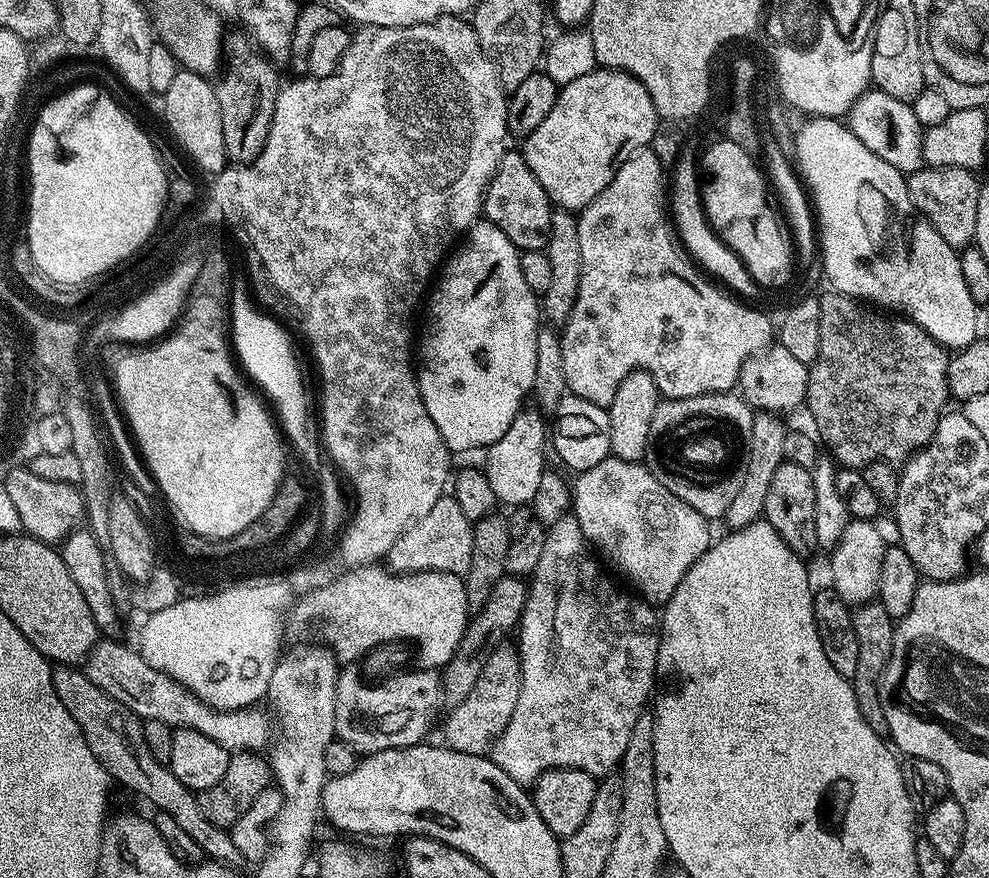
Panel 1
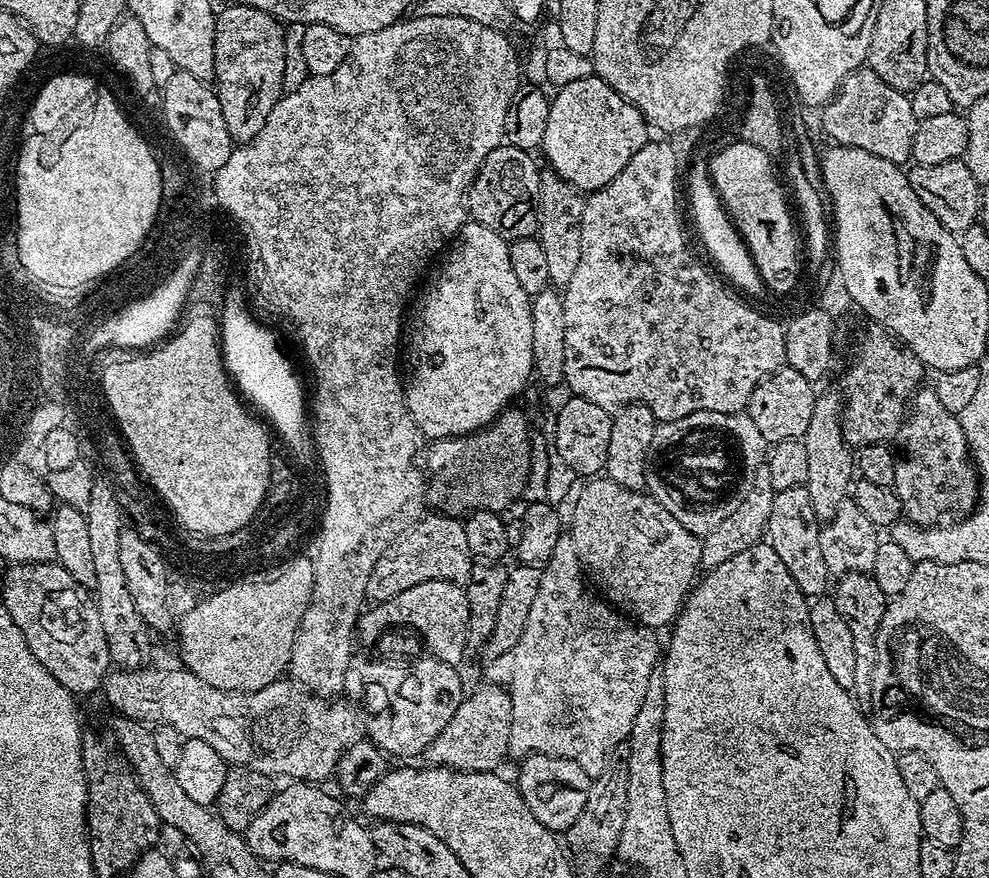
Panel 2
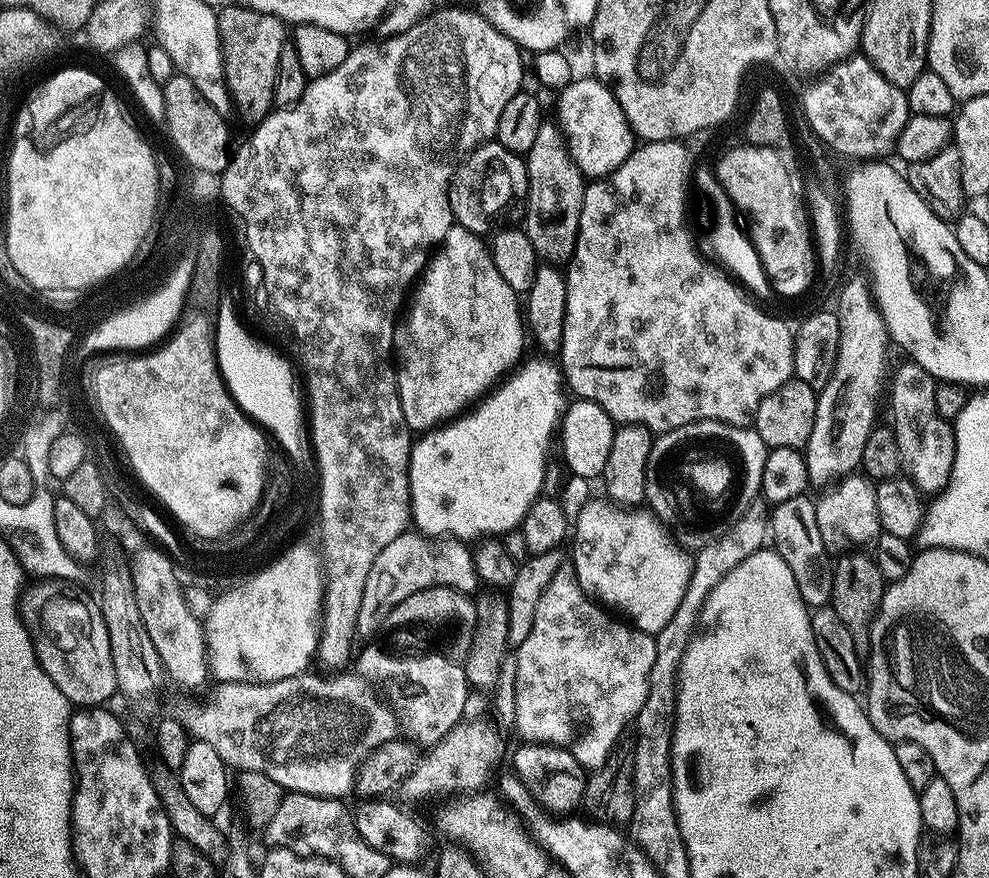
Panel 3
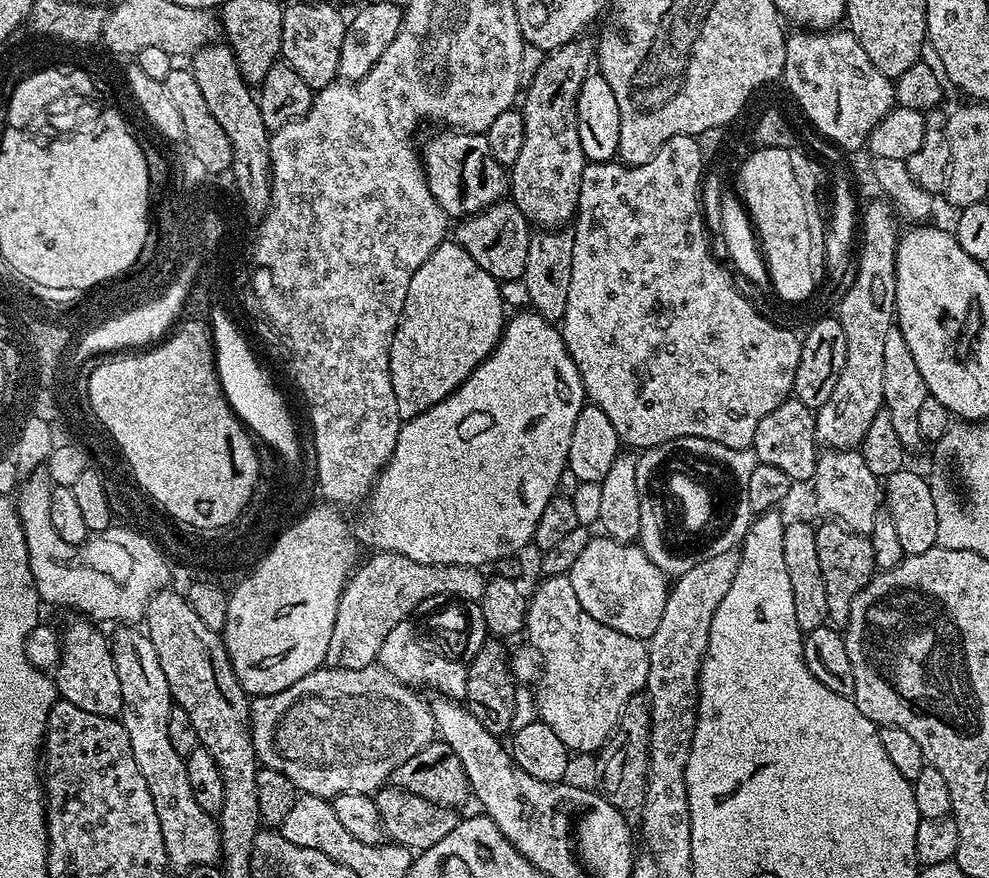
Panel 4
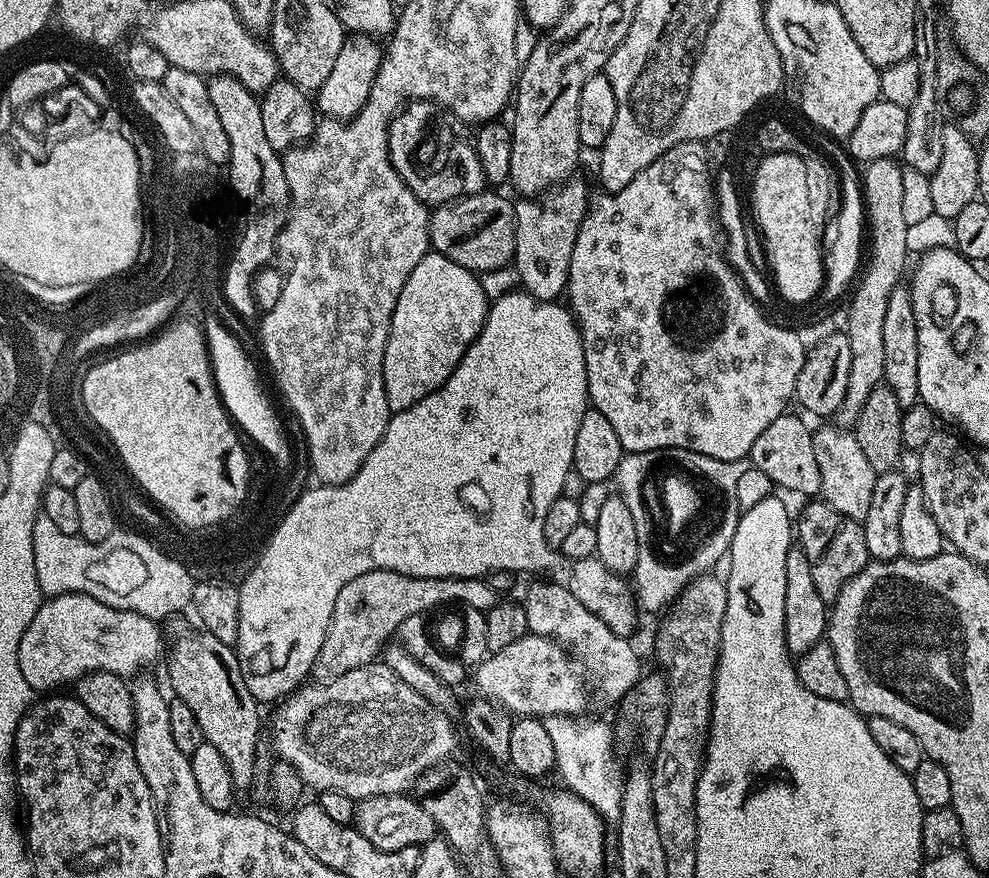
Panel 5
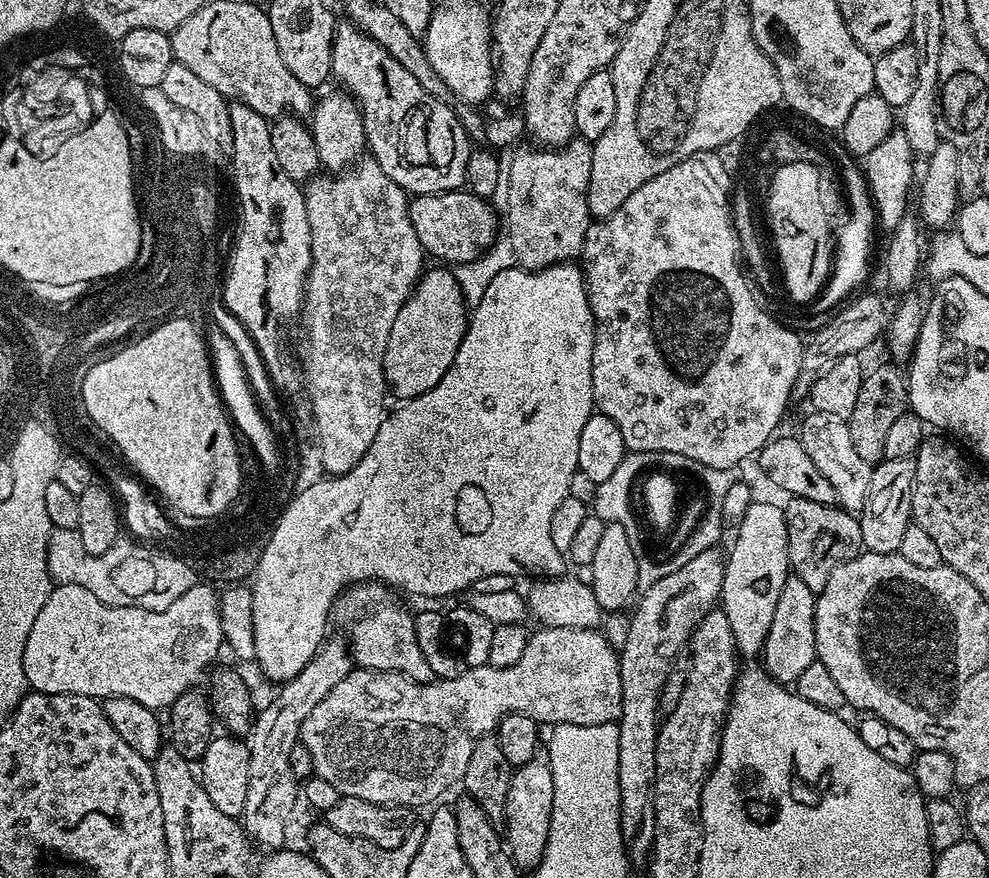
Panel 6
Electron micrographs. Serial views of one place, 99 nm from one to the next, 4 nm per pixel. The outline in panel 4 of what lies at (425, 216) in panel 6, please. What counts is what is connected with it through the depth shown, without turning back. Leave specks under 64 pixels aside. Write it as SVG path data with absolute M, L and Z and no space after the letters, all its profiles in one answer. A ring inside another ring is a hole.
M511 199L499 200L497 204L483 208L481 212L461 219L457 224L460 225L456 228L455 243L460 244L462 250L466 250L466 254L470 254L470 258L474 258L474 262L478 262L478 266L482 266L482 270L486 270L486 274L490 274L501 282L506 280L523 280L524 271L526 270L526 254L530 254L530 242L534 232L528 220L522 214L522 210L518 210L518 206L513 204Z

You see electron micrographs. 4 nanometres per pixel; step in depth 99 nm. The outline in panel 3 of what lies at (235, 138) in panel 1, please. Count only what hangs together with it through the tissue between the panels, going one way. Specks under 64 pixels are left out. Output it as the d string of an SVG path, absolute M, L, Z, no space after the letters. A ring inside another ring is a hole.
M234 2L216 13L220 45L224 55L224 72L237 109L241 108L252 122L259 122L273 111L274 78L278 74L278 58L286 42L286 24L274 14L243 8Z

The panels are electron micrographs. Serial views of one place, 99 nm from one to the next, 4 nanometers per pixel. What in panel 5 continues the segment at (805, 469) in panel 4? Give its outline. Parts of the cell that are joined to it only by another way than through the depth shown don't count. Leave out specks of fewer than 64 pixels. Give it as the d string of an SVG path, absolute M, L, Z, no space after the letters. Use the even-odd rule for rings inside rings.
M792 415L774 418L774 422L770 422L762 434L758 434L750 453L752 467L762 470L762 474L766 474L766 478L770 478L777 489L785 488L788 492L808 496L804 498L816 498L820 496L822 474L814 458L813 429L807 428L798 417Z

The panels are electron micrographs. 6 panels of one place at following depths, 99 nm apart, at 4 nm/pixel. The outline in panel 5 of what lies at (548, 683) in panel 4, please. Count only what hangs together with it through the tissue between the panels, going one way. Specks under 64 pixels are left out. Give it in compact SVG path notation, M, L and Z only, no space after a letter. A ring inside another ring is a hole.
M551 582L540 583L544 584L534 585L529 590L528 597L523 597L522 600L529 633L533 636L545 636L567 648L582 665L594 689L595 699L597 696L602 703L615 705L642 675L640 656L632 649L632 640L610 630L610 626L606 626L605 622L586 610L569 590Z

